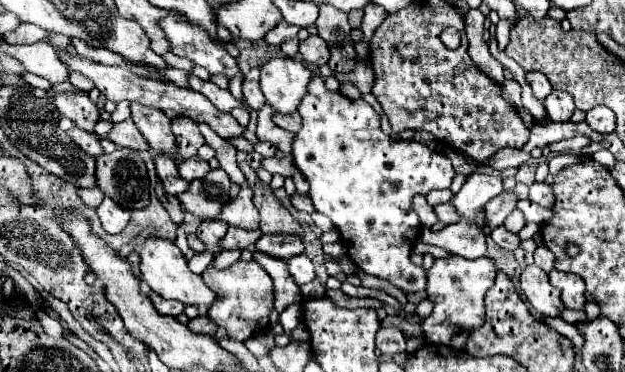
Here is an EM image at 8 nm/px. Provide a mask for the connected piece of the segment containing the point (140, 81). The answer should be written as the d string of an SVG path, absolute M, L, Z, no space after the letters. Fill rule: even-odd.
M58 52L60 60L68 66L70 72L80 72L84 76L88 76L96 88L100 92L106 94L108 100L112 102L120 102L120 100L128 100L128 102L140 102L144 106L150 108L160 108L160 110L174 110L182 116L188 116L190 120L198 122L198 124L208 124L218 136L222 138L234 138L234 136L242 136L244 128L226 112L220 112L208 98L204 98L200 92L194 92L190 88L178 88L174 84L164 84L164 82L156 82L156 80L148 80L142 78L138 74L130 74L130 70L122 70L116 66L102 66L102 64L94 64L94 62L86 62L82 58L78 58L76 54L68 54L68 52Z

